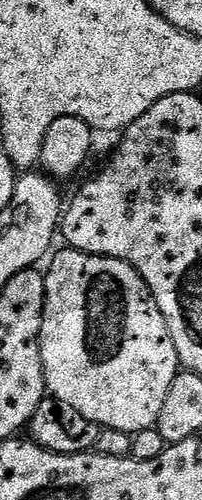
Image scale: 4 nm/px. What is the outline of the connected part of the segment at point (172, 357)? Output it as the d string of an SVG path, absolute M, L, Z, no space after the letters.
M73 249L65 250L60 252L58 256L55 254L49 260L49 263L51 262L50 271L45 272L46 304L44 305L44 321L40 333L40 353L42 354L44 377L46 378L46 390L53 398L64 401L64 405L72 405L72 409L79 410L84 417L88 417L88 421L98 424L99 428L122 430L130 436L134 436L137 431L155 426L160 417L160 409L164 409L164 397L168 397L168 389L172 389L172 381L178 376L180 370L176 345L172 341L170 330L156 305L154 296L146 288L146 282L138 276L135 267L113 257L89 255L83 251Z

